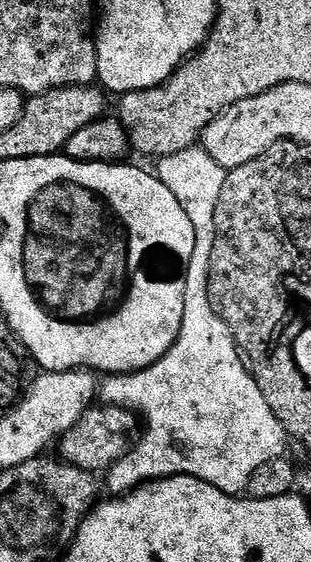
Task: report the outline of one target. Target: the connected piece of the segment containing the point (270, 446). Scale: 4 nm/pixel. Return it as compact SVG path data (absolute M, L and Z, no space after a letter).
M194 146L187 150L179 150L179 154L162 156L156 161L156 164L155 175L163 182L163 186L167 186L167 190L171 190L171 194L175 194L175 198L179 198L179 206L183 206L183 210L187 210L187 218L191 218L191 226L195 226L195 254L191 254L191 262L185 270L183 326L179 332L179 338L173 343L169 353L159 362L142 370L142 372L113 374L107 379L104 379L100 385L99 396L100 399L105 399L102 401L104 401L106 405L114 408L127 408L143 421L143 431L140 433L139 439L130 447L122 460L118 460L107 473L109 488L113 491L110 493L112 493L114 497L124 496L125 493L132 492L134 488L140 488L142 484L148 484L150 480L162 480L168 476L194 476L203 482L207 482L211 486L215 486L219 490L223 490L228 496L241 496L242 493L248 489L249 483L251 482L251 474L255 474L255 470L259 470L259 466L263 466L263 462L279 460L286 455L285 440L287 441L287 433L285 431L285 425L281 424L279 418L275 416L275 410L271 410L271 406L267 404L267 398L263 398L263 390L259 390L253 373L249 371L248 363L243 359L243 353L235 342L233 332L229 329L229 324L213 309L213 299L209 296L209 263L211 262L211 250L215 246L215 206L219 206L219 194L223 190L223 182L227 175L227 169L223 166L219 166L219 162L215 162L215 158L211 158L211 154L207 154L204 147L201 146Z

